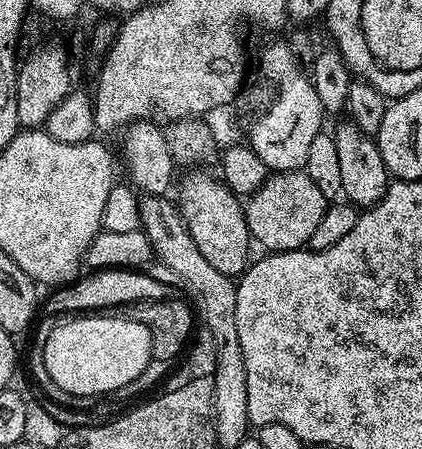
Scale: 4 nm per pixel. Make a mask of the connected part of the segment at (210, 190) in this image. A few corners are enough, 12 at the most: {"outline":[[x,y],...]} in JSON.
{"outline":[[197,168],[179,209],[218,272],[245,273],[251,235],[243,202]]}

